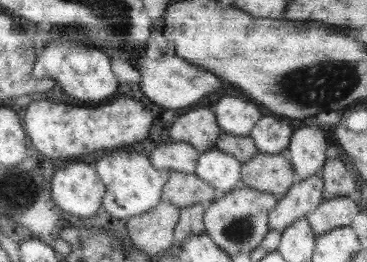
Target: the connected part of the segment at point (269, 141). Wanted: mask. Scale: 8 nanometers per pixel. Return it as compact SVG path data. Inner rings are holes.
M277 115L262 116L250 131L257 151L270 155L285 154L292 135L288 120Z

